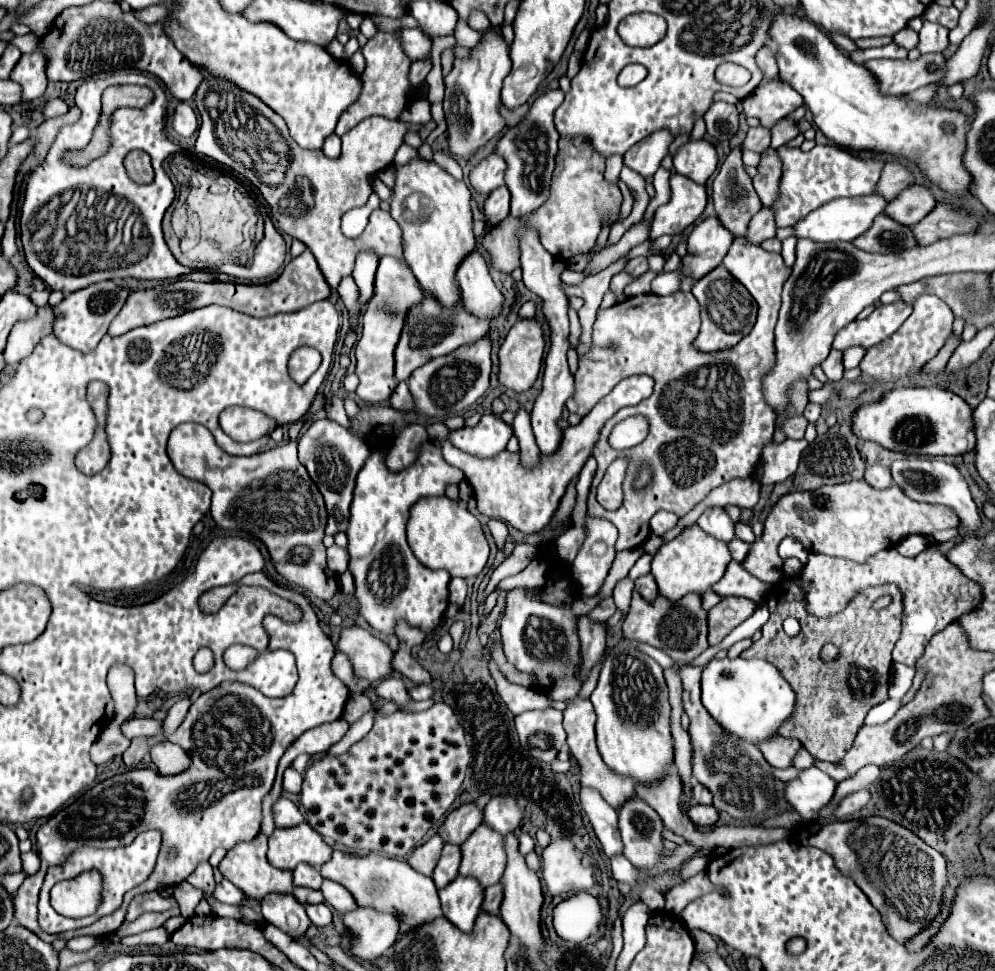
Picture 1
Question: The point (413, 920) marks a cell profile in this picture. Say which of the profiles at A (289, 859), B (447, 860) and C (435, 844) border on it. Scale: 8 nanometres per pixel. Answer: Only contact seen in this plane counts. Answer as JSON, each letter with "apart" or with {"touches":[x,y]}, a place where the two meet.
{"A":{"touches":[326,861]},"B":{"touches":[434,882]},"C":{"touches":[415,869]}}

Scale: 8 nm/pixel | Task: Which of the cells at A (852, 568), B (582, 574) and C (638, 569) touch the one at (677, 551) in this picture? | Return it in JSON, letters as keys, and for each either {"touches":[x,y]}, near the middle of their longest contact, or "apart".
{"A":"apart","B":"apart","C":{"touches":[650,563]}}

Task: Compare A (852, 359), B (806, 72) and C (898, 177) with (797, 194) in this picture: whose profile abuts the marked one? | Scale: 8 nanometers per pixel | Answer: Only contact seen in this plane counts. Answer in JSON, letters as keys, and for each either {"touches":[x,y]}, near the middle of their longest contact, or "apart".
{"A":"apart","B":{"touches":[839,146]},"C":{"touches":[879,176]}}

